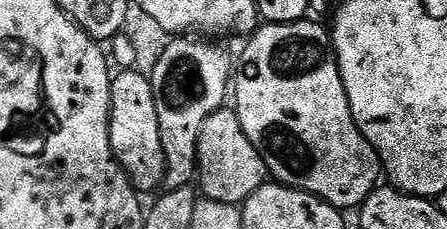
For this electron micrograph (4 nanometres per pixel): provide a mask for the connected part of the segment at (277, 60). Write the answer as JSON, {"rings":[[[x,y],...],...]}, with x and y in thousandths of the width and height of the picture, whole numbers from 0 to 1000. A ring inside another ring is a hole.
{"rings":[[[696,79],[653,105],[591,100],[573,118],[553,183],[521,297],[521,480],[535,502],[557,620],[566,620],[584,672],[600,755],[622,799],[700,847],[749,908],[801,913],[821,878],[826,847],[850,817],[852,721],[848,677],[834,638],[826,638],[790,515],[763,306],[749,262],[738,135],[702,105]]]}

